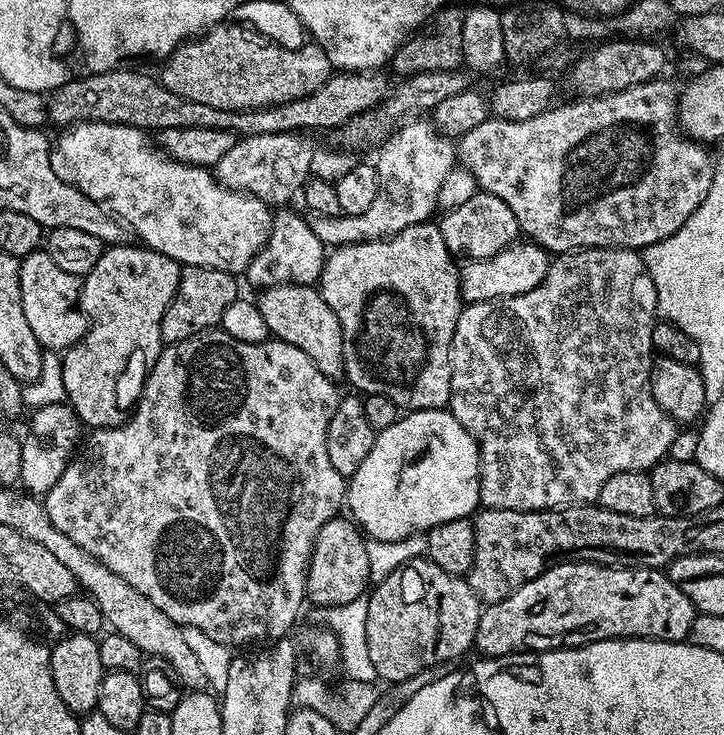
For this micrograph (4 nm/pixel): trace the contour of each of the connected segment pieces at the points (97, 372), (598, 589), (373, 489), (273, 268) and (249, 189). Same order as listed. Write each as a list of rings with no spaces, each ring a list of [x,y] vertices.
[[[116,242],[105,247],[88,275],[83,277],[79,305],[89,325],[84,336],[63,353],[64,361],[60,364],[60,380],[72,403],[71,411],[78,417],[79,423],[88,424],[89,429],[112,428],[115,424],[123,424],[126,414],[135,408],[148,373],[160,356],[162,314],[166,314],[166,306],[170,306],[180,281],[182,265],[178,261],[153,248],[128,243]]]
[[[565,562],[547,568],[538,578],[526,582],[505,600],[487,605],[480,614],[474,648],[480,651],[481,657],[491,658],[529,650],[550,652],[554,648],[579,648],[582,644],[592,644],[596,640],[647,638],[680,642],[691,633],[697,615],[690,598],[686,598],[686,594],[682,594],[680,587],[670,582],[663,571]]]
[[[421,408],[409,411],[401,415],[400,419],[394,422],[394,426],[386,426],[386,430],[376,433],[376,441],[366,454],[366,462],[358,466],[358,470],[347,481],[346,484],[346,508],[350,513],[351,519],[373,540],[401,540],[412,532],[424,532],[438,526],[440,523],[454,522],[456,519],[471,517],[473,513],[481,507],[480,503],[480,446],[476,439],[452,417],[451,411],[438,408]]]
[[[284,206],[280,212],[272,216],[272,228],[268,231],[268,240],[256,251],[248,264],[246,279],[256,287],[263,290],[278,284],[306,284],[315,285],[320,279],[320,272],[324,268],[326,259],[326,246],[314,234],[311,223],[303,220],[290,207]]]
[[[283,132],[237,139],[230,151],[215,164],[214,175],[228,188],[256,196],[269,206],[283,205],[295,192],[297,195],[303,189],[304,181],[309,179],[310,158],[314,158],[317,145],[308,136],[311,135],[304,132]]]

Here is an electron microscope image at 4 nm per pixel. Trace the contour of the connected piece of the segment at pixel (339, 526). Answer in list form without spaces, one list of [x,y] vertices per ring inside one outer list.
[[[337,518],[322,526],[312,548],[312,561],[306,573],[306,596],[309,601],[331,606],[361,599],[370,584],[368,546],[361,531],[348,518]]]

